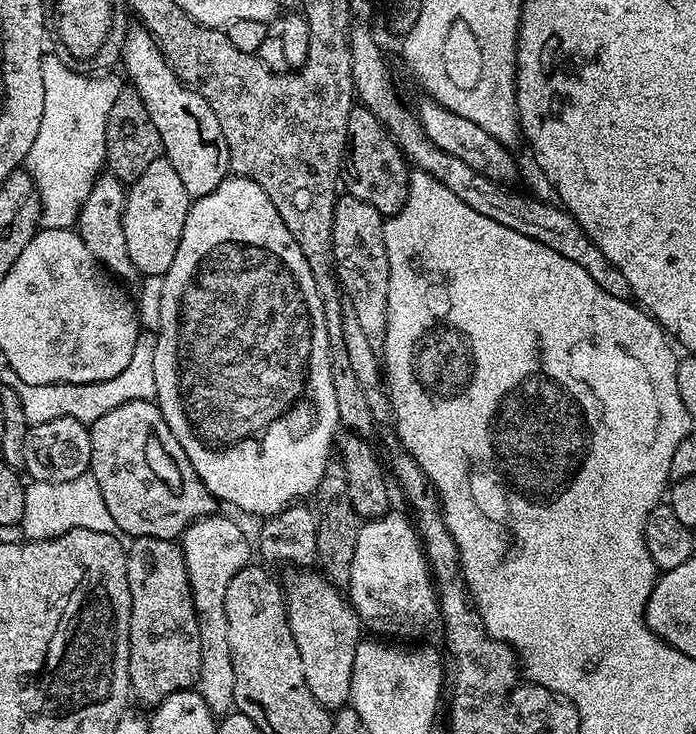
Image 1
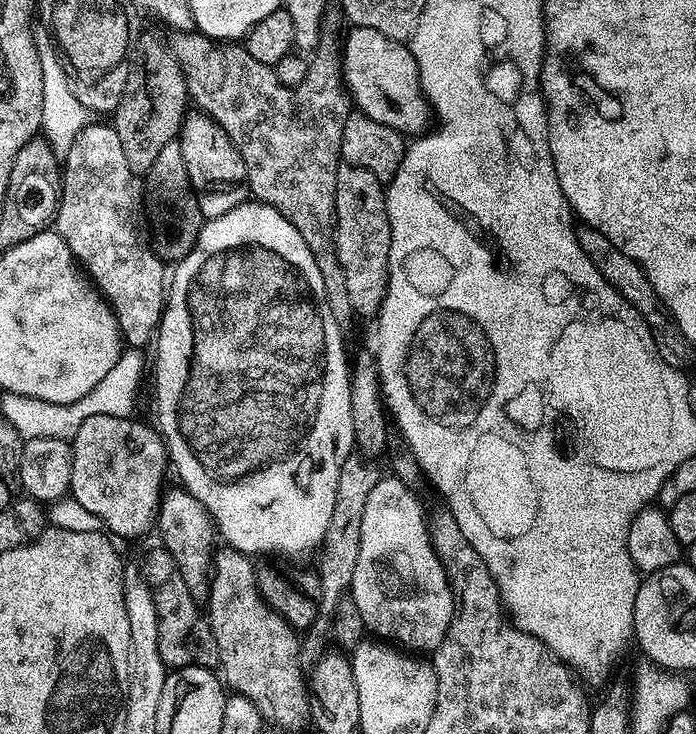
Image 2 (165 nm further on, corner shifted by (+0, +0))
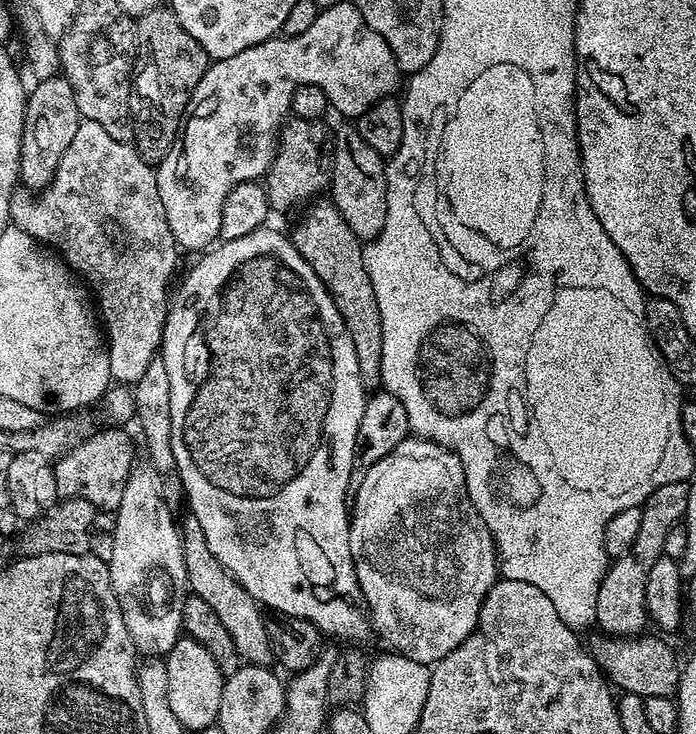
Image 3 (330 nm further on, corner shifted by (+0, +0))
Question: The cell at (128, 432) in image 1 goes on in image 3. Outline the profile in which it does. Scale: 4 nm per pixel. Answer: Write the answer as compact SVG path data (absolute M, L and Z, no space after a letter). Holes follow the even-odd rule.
M112 426L116 428L104 428L101 432L93 431L84 437L79 444L76 444L69 452L55 461L56 470L56 490L61 497L82 498L90 502L101 513L115 513L116 508L122 502L122 490L130 478L134 465L137 463L136 448L132 445L132 440L123 432L123 427Z

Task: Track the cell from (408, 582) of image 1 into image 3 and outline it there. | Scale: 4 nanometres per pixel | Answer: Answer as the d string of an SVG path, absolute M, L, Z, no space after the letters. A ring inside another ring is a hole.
M409 438L402 441L386 458L374 462L370 470L366 470L366 478L362 478L362 486L354 489L354 499L350 504L350 554L356 571L356 581L364 595L364 607L368 609L368 618L371 627L388 643L387 647L393 652L410 658L414 662L433 665L436 661L446 658L450 650L454 650L476 629L478 614L482 610L482 602L490 590L490 586L498 579L498 557L496 546L492 543L492 535L482 522L478 510L470 502L470 494L466 490L466 474L462 470L462 462L448 448L443 448L433 440Z

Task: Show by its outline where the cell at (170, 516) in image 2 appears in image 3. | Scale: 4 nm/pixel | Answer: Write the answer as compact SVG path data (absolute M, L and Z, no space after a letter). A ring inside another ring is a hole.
M157 354L146 366L142 378L131 385L134 394L134 406L136 407L135 423L140 423L140 432L144 435L144 448L148 451L147 463L157 476L160 477L160 493L164 501L172 510L182 504L185 499L184 486L176 475L176 463L174 462L174 450L172 449L172 431L170 430L170 378L166 374L166 362L163 355Z

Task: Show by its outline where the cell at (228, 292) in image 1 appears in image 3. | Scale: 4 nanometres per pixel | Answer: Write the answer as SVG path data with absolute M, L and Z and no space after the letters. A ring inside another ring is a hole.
M265 226L254 230L250 234L243 235L242 238L234 238L217 243L211 250L205 251L199 257L200 261L189 270L184 276L184 281L180 284L180 289L175 289L168 305L168 317L164 323L164 338L162 341L162 355L166 362L166 374L170 378L170 430L172 431L172 449L174 450L174 462L176 463L176 475L180 478L180 483L184 486L184 495L186 497L187 511L194 518L198 518L198 526L202 526L202 534L206 534L206 542L210 546L210 554L218 558L220 565L226 569L242 587L256 600L257 604L265 609L273 608L273 613L279 614L284 618L295 618L305 620L315 626L319 632L324 633L325 637L336 640L348 640L344 642L360 642L370 636L370 621L368 618L368 609L364 607L364 595L356 581L356 571L354 562L350 554L350 530L348 522L350 519L350 470L354 462L354 442L358 438L358 422L362 422L362 410L366 399L366 389L364 383L360 381L358 374L358 358L354 358L354 342L350 342L350 334L346 334L346 326L330 298L330 294L322 286L318 274L310 270L306 258L298 254L298 250L293 246L291 239L280 232L275 232L272 226Z

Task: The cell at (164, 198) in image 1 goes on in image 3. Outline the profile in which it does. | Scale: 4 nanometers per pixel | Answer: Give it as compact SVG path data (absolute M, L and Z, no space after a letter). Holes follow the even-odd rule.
M350 2L321 8L310 30L302 34L281 35L250 46L242 50L242 54L212 60L190 98L188 109L184 111L180 133L156 168L158 198L162 198L162 210L166 210L170 234L174 234L181 249L189 248L199 253L215 245L222 226L222 202L226 202L226 194L230 194L234 186L267 177L276 156L278 133L292 111L294 90L300 84L318 86L333 109L337 108L344 118L355 118L370 110L370 106L379 100L393 95L397 91L395 88L401 87L402 73L382 34L367 28L362 14L358 14Z

